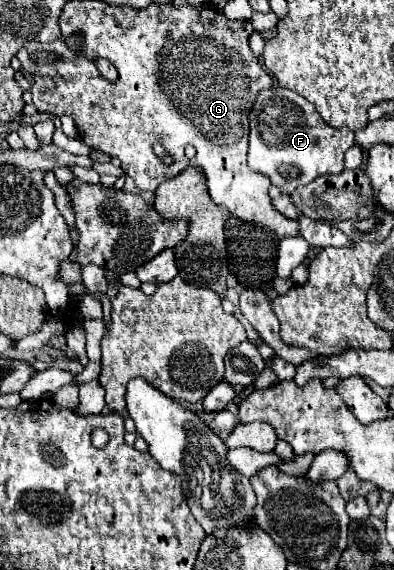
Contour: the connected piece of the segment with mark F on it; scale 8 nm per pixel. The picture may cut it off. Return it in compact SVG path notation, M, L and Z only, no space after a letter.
M281 86L259 92L249 126L249 168L269 176L283 194L291 194L327 172L343 172L345 150L355 144L351 130L329 126L309 100Z

